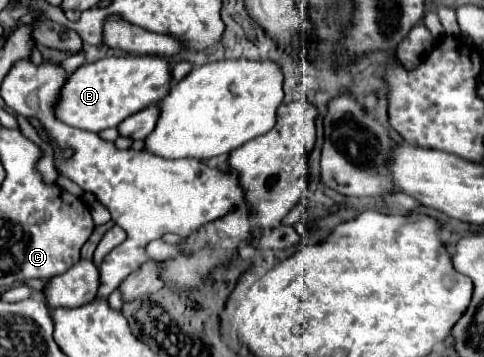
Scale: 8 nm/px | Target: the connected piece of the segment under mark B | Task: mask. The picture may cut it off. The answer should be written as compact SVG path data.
M154 54L110 56L92 64L84 64L76 72L72 72L60 92L56 116L74 128L102 132L106 128L118 126L124 118L162 102L170 88L172 70L168 58Z

